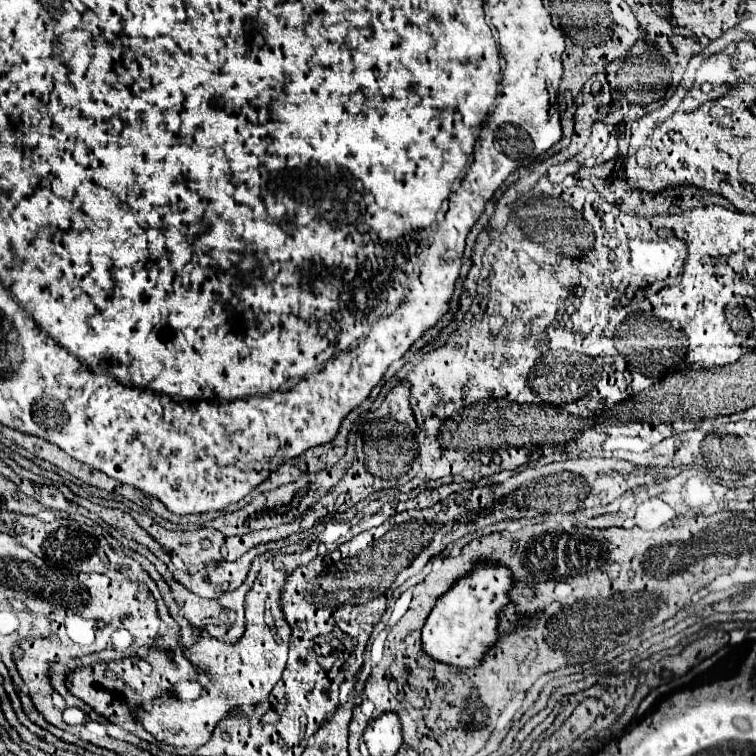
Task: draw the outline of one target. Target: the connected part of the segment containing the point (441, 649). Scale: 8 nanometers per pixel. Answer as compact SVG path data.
M489 562L473 570L467 578L457 580L457 584L437 600L427 618L423 628L423 650L431 658L455 668L473 668L481 664L481 658L497 640L497 612L509 604L511 586L513 580L509 570Z

